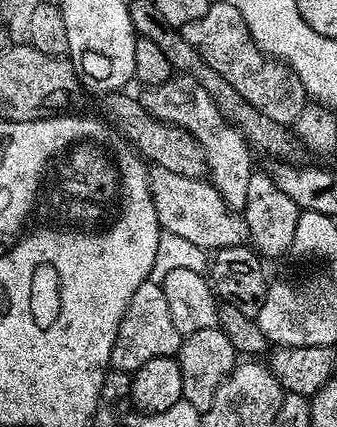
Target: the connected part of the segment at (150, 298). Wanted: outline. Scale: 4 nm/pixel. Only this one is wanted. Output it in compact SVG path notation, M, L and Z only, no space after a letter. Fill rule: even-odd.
M146 280L138 291L134 291L126 307L126 315L122 315L122 323L114 339L111 368L133 374L142 367L142 363L150 363L150 359L155 357L176 357L181 340L182 335L178 327L174 327L174 319L170 319L170 306L166 303L163 284L155 285Z

